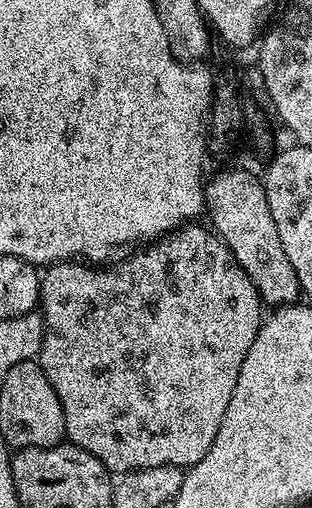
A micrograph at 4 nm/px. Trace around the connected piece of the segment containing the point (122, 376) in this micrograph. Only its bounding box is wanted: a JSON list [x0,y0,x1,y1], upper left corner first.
[36,223,264,475]

